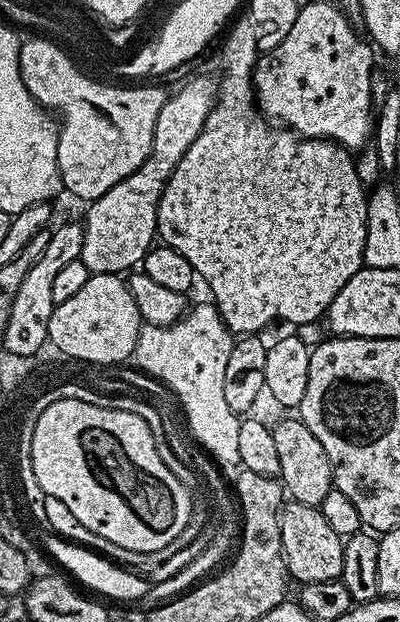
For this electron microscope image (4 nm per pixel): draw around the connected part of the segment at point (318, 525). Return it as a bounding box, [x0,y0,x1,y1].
[281,501,343,584]

